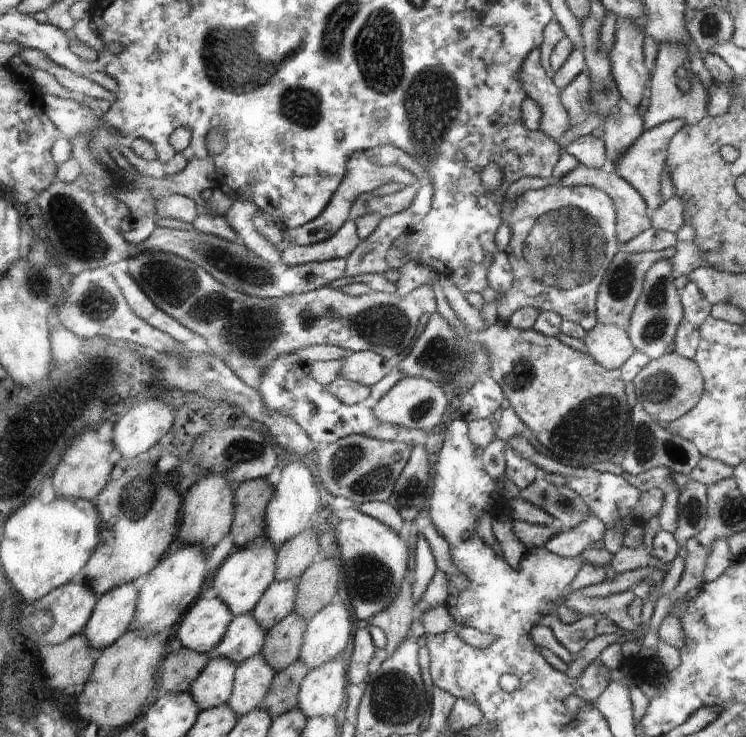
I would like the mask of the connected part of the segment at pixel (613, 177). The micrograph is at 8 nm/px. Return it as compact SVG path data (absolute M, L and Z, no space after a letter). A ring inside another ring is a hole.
M579 164L575 169L558 178L558 180L550 178L548 181L552 185L563 187L589 186L607 192L613 198L618 212L618 237L620 245L630 243L632 239L642 235L644 231L651 227L650 218L646 215L647 201L644 200L643 195L630 182L624 180L624 177L621 177L612 168L592 168Z

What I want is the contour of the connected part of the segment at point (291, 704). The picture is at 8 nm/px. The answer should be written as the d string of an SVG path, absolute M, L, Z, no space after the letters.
M300 660L286 670L275 673L274 683L262 706L272 720L298 708L299 690L308 674L310 669Z

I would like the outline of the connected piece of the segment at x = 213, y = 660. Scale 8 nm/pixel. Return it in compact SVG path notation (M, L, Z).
M211 652L206 668L191 684L190 693L200 711L230 702L237 670L238 666L232 661L216 657L215 652Z

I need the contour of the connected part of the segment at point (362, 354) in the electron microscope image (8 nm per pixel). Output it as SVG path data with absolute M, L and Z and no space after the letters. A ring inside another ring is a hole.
M353 351L341 360L339 376L351 381L358 380L371 387L388 374L388 364L379 354L372 351Z

